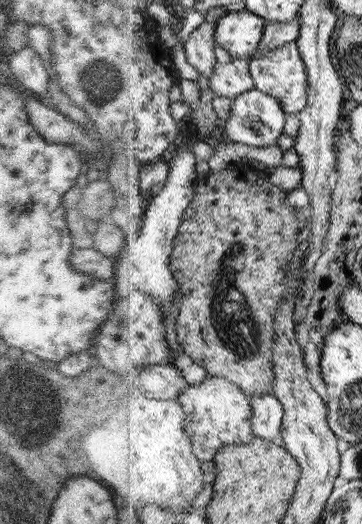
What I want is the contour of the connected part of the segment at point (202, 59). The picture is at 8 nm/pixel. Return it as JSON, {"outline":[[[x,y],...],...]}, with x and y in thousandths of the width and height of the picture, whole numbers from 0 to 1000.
{"outline":[[[564,42],[528,67],[511,86],[519,116],[572,151],[588,151],[599,134],[602,42]]]}

